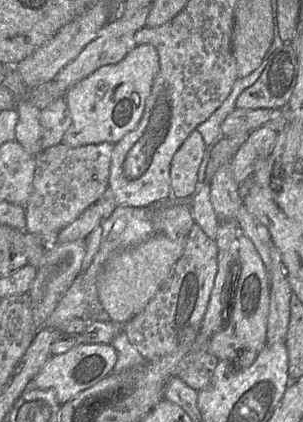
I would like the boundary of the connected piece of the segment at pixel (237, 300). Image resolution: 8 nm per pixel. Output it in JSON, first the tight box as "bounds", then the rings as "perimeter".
{"bounds":[208,232,270,369],"perimeter":[[[242,232],[238,234],[236,279],[233,285],[228,317],[209,341],[208,352],[219,361],[232,358],[232,367],[246,369],[267,345],[267,321],[269,314],[270,290],[267,269],[253,242]]]}

